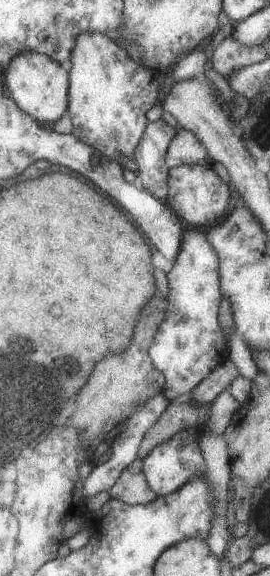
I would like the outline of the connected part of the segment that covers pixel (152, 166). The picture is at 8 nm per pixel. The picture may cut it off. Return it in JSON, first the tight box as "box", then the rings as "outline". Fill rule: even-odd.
{"box":[134,119,178,202],"outline":[[[160,119],[147,127],[142,143],[139,143],[134,160],[138,165],[138,177],[146,191],[166,202],[170,195],[170,168],[167,153],[178,135],[178,129]]]}

